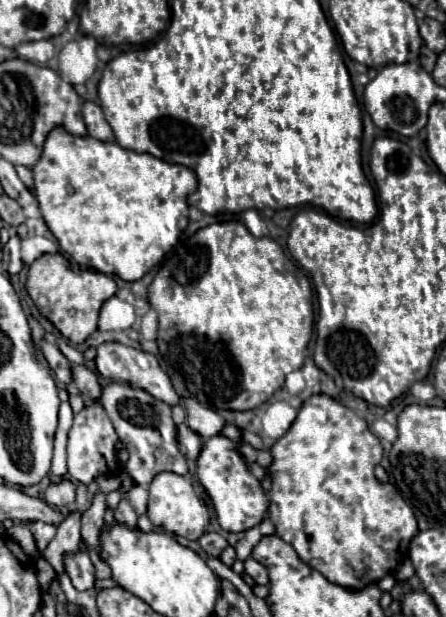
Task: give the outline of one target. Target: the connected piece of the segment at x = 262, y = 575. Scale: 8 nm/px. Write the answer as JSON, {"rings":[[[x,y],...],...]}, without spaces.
{"rings":[[[248,557],[248,559],[244,561],[244,569],[246,569],[246,573],[248,573],[258,585],[268,585],[268,581],[270,581],[268,569],[266,569],[262,563],[258,563],[256,559]]]}

